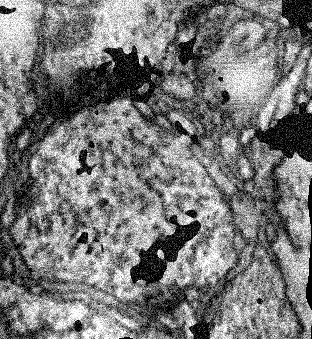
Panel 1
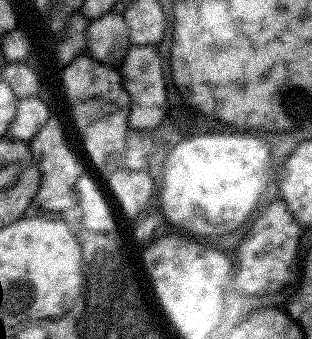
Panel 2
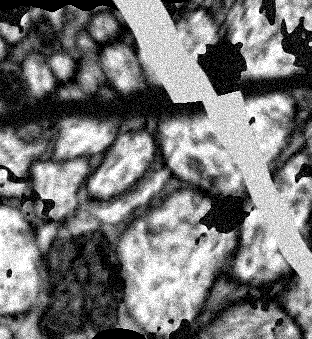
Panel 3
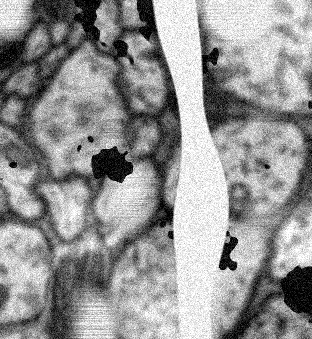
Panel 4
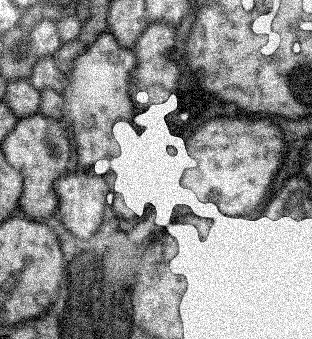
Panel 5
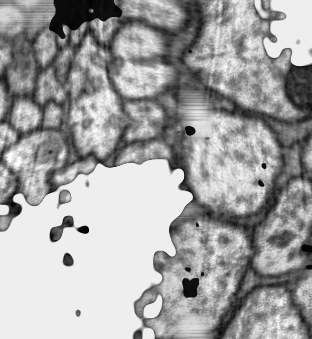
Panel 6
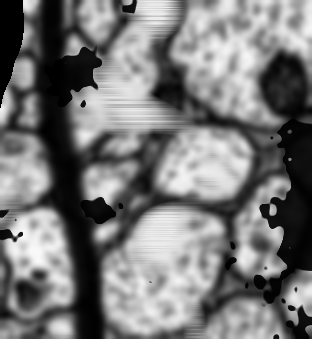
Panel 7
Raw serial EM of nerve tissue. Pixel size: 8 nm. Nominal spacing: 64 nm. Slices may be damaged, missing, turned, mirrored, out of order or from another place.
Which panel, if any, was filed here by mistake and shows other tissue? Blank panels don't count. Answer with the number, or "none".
1

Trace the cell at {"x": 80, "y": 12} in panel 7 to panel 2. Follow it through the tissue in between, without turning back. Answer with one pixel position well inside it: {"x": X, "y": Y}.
{"x": 110, "y": 38}

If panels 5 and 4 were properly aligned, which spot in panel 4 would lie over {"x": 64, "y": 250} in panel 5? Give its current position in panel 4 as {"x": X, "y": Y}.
{"x": 53, "y": 251}

